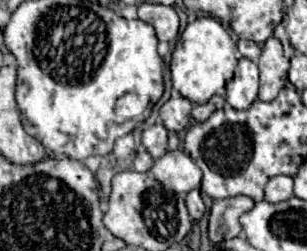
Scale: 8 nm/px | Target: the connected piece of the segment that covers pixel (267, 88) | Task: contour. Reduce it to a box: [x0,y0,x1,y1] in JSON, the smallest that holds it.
[258,38,288,100]

